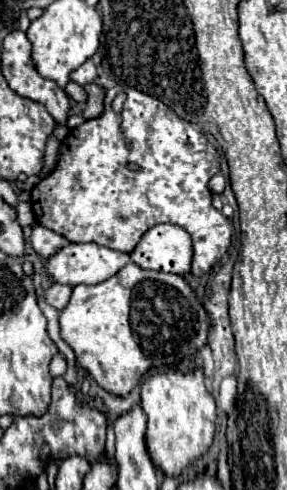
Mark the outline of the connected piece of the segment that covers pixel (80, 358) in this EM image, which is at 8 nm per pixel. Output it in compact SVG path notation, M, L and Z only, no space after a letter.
M129 262L109 280L95 286L75 286L69 304L59 316L61 338L73 348L75 362L109 394L129 396L149 370L175 368L185 358L193 358L207 344L211 330L209 312L203 308L191 286L177 274L143 270Z

